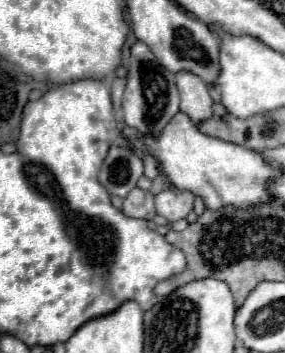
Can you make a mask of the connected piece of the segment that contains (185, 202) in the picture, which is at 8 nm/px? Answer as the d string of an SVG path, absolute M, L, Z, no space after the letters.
M169 187L159 195L155 195L155 207L157 207L157 213L163 215L169 223L175 223L179 219L187 219L187 215L191 213L193 195L187 191L177 191Z

